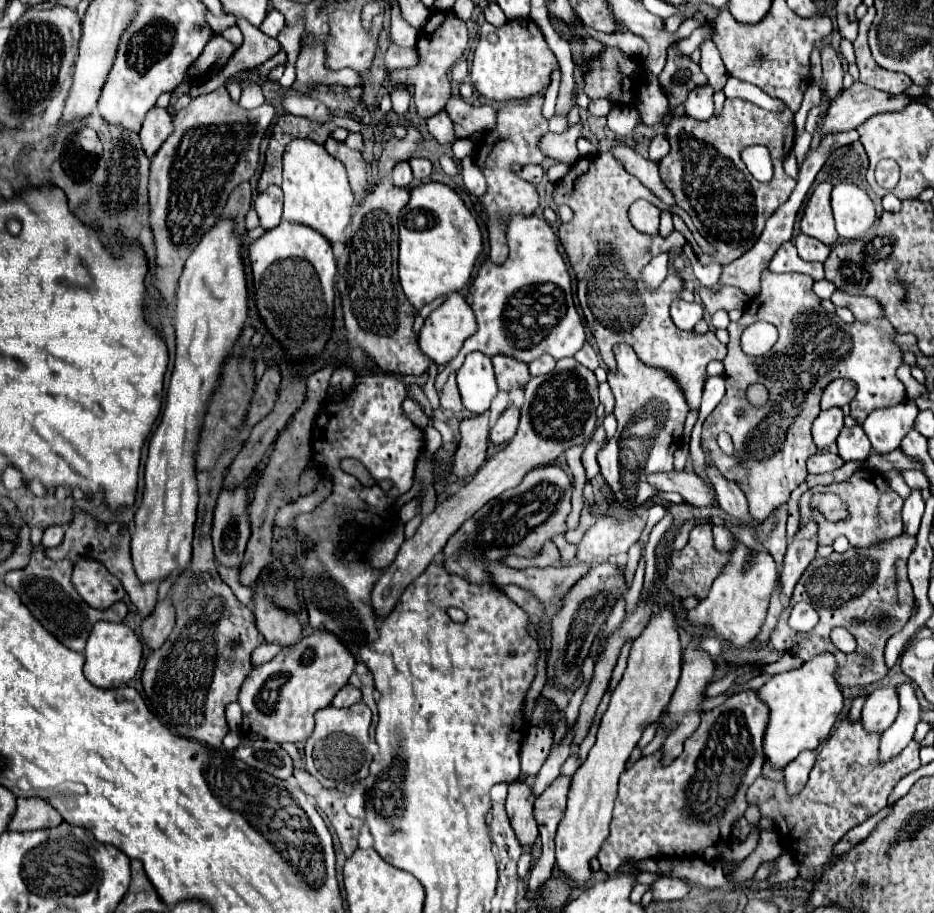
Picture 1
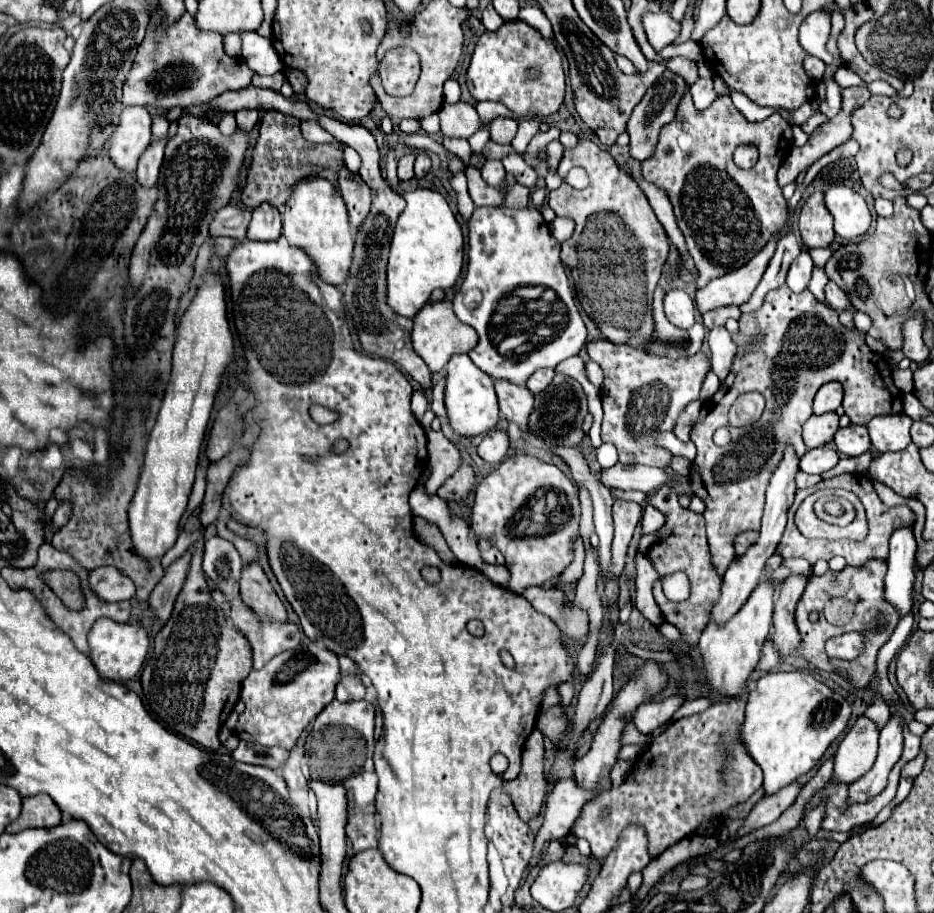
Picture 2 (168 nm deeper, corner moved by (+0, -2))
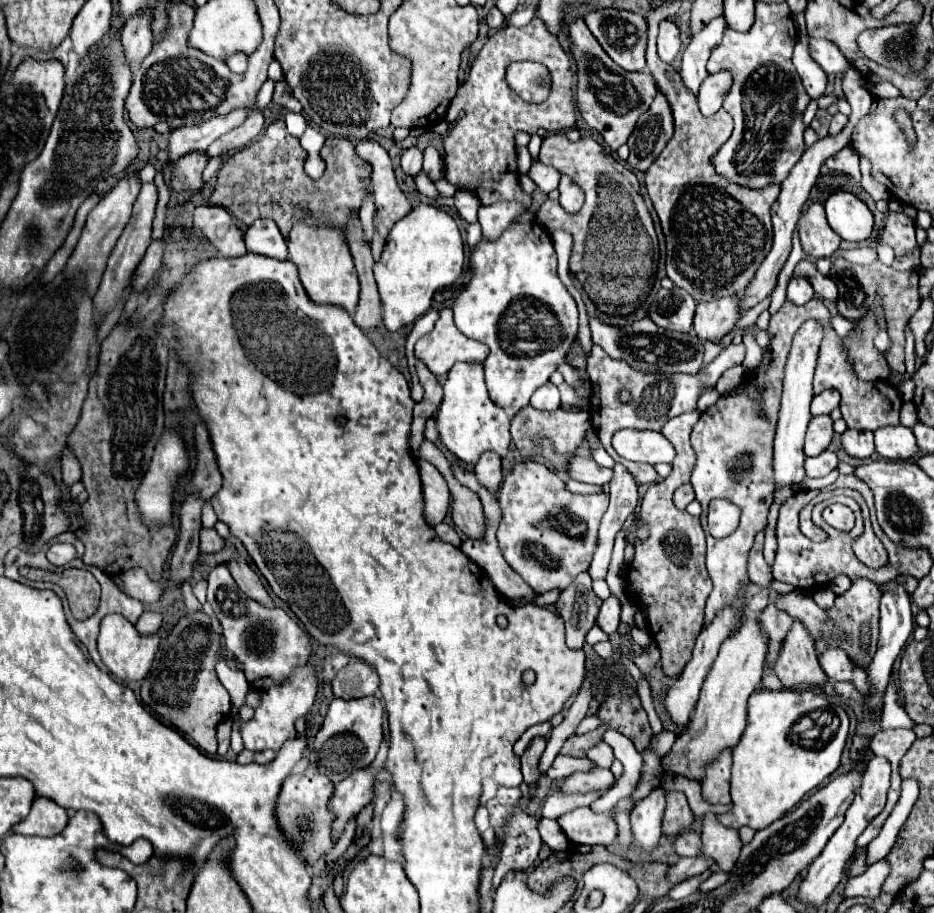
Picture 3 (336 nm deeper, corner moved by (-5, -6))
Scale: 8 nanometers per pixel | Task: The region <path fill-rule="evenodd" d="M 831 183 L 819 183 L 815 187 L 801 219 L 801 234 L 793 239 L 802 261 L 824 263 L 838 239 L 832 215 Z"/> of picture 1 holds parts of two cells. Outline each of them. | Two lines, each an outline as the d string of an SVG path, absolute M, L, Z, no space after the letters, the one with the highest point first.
M827 182L819 183L815 187L811 197L808 198L800 223L801 233L814 237L830 248L838 239L834 215L832 215L831 194L833 187L831 183Z
M801 233L793 239L797 253L802 261L824 263L831 254L831 248L821 241Z

